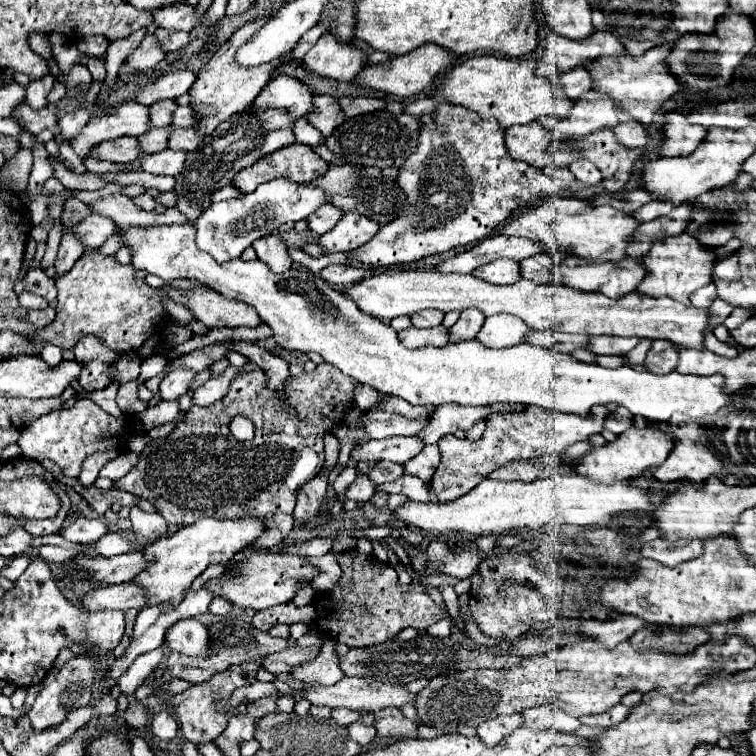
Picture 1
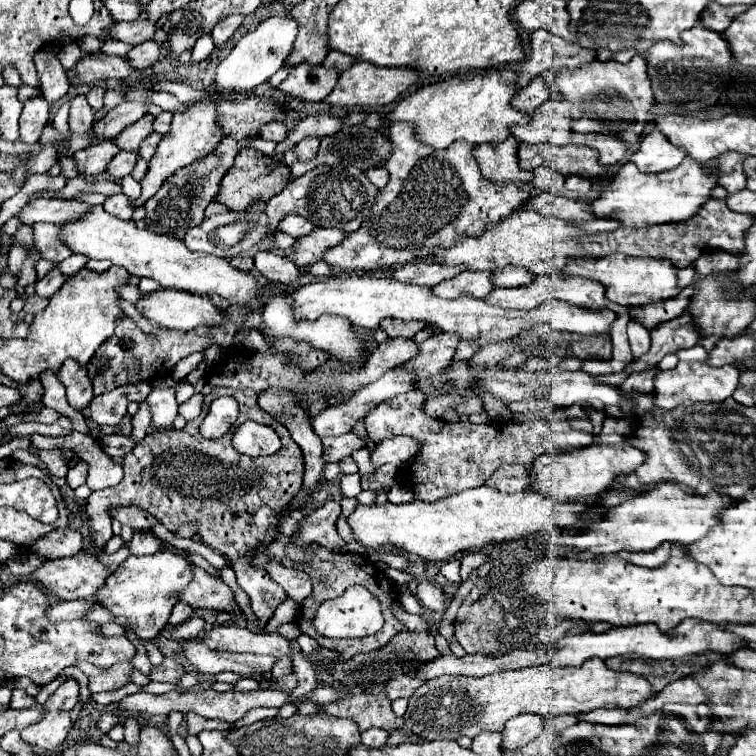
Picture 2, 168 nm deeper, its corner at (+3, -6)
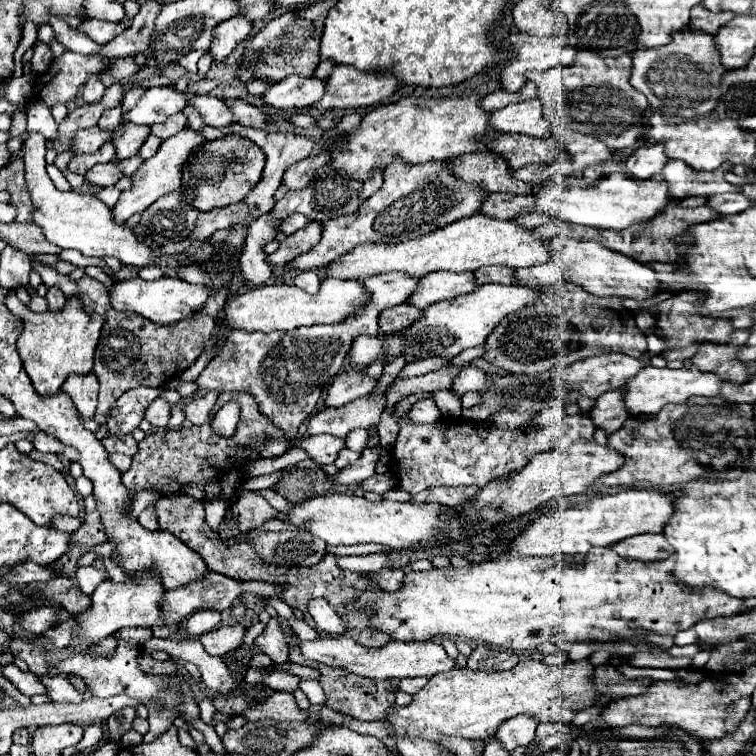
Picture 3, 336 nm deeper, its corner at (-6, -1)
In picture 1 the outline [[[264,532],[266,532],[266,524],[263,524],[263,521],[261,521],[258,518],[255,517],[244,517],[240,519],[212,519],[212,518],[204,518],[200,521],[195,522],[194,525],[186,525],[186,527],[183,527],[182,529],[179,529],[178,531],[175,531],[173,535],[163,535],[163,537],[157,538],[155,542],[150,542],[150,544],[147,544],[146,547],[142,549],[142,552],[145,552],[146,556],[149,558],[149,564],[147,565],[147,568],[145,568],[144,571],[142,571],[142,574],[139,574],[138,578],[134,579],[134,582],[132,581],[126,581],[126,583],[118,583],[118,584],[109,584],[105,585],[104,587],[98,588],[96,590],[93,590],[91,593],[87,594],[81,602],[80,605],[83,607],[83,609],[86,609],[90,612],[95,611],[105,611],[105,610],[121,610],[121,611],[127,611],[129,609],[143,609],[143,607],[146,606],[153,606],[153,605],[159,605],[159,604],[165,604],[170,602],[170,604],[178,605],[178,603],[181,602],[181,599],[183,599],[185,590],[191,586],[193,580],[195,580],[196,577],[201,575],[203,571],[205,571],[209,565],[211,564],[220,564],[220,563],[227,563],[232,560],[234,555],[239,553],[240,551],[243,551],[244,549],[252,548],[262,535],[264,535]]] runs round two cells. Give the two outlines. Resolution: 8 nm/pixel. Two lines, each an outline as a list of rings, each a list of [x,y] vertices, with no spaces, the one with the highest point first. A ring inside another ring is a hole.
[[[244,517],[240,519],[204,518],[194,525],[186,525],[175,531],[173,535],[163,535],[155,542],[150,542],[142,549],[149,558],[149,564],[135,583],[148,589],[147,606],[165,604],[178,605],[183,599],[185,590],[193,580],[201,575],[209,565],[227,563],[234,555],[244,549],[252,548],[266,532],[266,524],[258,518]]]
[[[132,581],[109,584],[87,594],[80,605],[90,612],[143,609],[147,606],[148,589]]]

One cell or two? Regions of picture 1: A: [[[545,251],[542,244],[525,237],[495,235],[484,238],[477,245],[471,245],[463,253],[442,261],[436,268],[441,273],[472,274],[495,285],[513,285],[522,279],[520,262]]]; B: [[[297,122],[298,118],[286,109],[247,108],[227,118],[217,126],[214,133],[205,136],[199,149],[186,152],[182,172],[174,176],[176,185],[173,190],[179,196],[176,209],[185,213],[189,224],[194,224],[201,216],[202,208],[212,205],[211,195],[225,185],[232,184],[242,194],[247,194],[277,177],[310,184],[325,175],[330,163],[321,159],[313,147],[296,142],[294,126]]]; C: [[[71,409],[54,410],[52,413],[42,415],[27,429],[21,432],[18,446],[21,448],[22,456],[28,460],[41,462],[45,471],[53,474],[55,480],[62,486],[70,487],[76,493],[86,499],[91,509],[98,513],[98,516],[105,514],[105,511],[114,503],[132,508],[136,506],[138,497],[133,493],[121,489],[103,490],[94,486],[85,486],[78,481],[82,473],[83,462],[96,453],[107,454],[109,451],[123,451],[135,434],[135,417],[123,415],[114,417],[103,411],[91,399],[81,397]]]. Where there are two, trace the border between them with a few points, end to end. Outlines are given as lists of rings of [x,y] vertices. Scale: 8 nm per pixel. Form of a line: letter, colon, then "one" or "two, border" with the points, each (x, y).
A: two, border (520, 261), (503, 256), (478, 266), (472, 273)
B: two, border (296, 142), (275, 152), (269, 152), (247, 165), (232, 179), (232, 183)
C: two, border (39, 461), (43, 459), (52, 460), (67, 476), (77, 478)

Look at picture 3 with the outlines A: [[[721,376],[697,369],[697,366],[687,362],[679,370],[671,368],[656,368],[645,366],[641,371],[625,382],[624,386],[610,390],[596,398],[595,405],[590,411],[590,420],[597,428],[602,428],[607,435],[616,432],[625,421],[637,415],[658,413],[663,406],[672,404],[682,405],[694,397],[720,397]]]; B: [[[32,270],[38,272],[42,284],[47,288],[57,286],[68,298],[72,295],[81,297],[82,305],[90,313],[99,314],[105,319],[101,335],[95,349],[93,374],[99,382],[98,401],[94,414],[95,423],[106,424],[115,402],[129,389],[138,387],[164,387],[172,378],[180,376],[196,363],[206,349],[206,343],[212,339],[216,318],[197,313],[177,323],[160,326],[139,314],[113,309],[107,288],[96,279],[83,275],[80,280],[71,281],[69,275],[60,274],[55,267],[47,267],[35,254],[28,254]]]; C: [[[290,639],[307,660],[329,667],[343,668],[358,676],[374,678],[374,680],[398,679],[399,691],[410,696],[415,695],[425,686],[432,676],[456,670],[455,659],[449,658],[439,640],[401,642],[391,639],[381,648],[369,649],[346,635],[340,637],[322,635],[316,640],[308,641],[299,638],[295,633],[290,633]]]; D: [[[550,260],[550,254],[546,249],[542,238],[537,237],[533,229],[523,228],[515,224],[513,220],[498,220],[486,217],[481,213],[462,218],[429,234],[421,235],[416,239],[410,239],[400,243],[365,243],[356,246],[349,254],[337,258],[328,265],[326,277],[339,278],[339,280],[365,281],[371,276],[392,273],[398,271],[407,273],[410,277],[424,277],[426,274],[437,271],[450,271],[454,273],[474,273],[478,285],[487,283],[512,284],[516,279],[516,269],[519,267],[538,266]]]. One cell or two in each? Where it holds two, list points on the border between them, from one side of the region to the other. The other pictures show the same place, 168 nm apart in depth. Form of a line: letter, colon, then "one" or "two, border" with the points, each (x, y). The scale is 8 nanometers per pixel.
A: two, border (624, 384), (624, 406), (632, 416)
B: one
C: two, border (427, 679), (424, 676), (415, 676), (404, 677), (399, 680)
D: two, border (516, 268), (503, 264), (493, 264), (482, 266), (474, 273)

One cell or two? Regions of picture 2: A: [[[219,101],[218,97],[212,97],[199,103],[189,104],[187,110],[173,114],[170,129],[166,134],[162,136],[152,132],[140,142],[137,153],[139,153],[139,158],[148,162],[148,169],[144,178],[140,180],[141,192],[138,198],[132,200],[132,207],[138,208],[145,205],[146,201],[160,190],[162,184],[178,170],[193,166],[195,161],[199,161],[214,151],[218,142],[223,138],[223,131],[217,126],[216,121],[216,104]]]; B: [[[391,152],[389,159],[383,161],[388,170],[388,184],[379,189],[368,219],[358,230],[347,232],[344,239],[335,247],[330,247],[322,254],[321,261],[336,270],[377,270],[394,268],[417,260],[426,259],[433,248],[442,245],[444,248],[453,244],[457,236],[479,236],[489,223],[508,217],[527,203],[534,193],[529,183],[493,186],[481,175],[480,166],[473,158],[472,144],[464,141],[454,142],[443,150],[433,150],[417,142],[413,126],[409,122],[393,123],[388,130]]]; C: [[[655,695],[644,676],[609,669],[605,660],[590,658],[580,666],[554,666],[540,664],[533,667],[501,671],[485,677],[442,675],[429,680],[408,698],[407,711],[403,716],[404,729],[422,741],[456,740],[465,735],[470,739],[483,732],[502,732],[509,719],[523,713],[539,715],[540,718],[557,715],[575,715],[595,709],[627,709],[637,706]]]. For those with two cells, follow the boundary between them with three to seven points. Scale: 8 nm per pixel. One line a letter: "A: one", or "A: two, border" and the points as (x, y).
A: two, border (163, 136), (157, 143), (153, 155), (148, 162)
B: one
C: one

